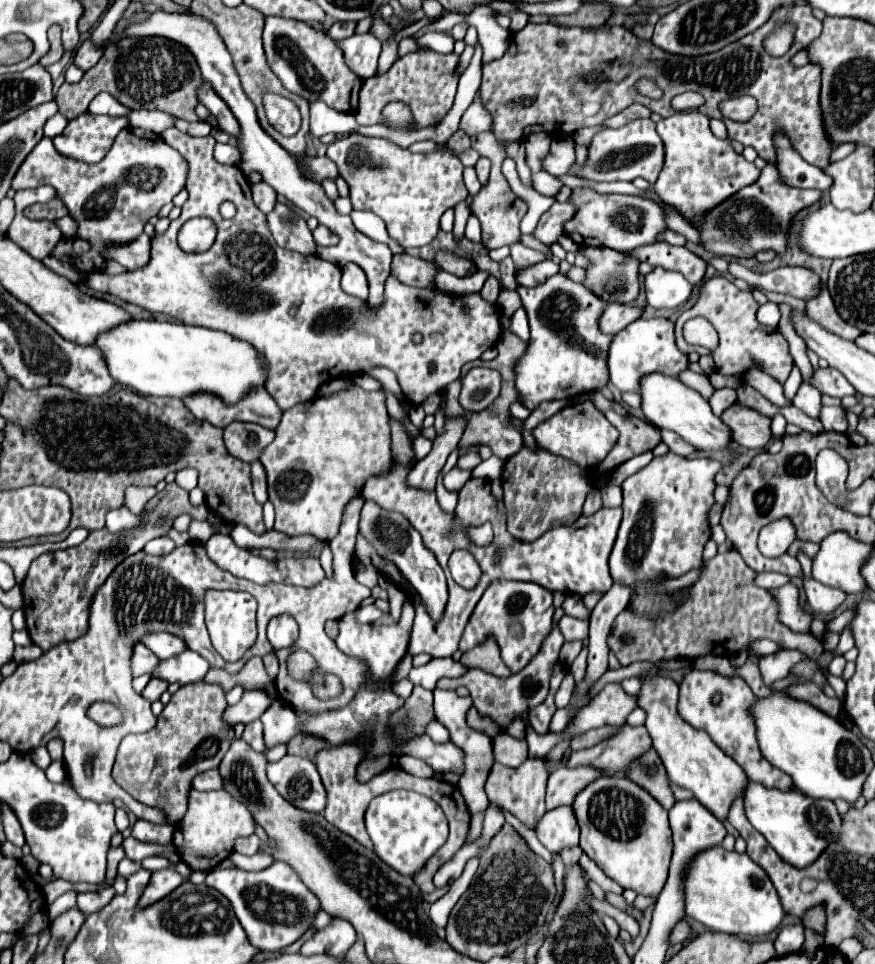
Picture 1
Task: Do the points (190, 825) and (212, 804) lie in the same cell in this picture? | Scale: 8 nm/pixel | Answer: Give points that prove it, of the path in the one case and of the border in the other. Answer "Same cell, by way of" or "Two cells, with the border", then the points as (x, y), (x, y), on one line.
Same cell, by way of (205, 820)

